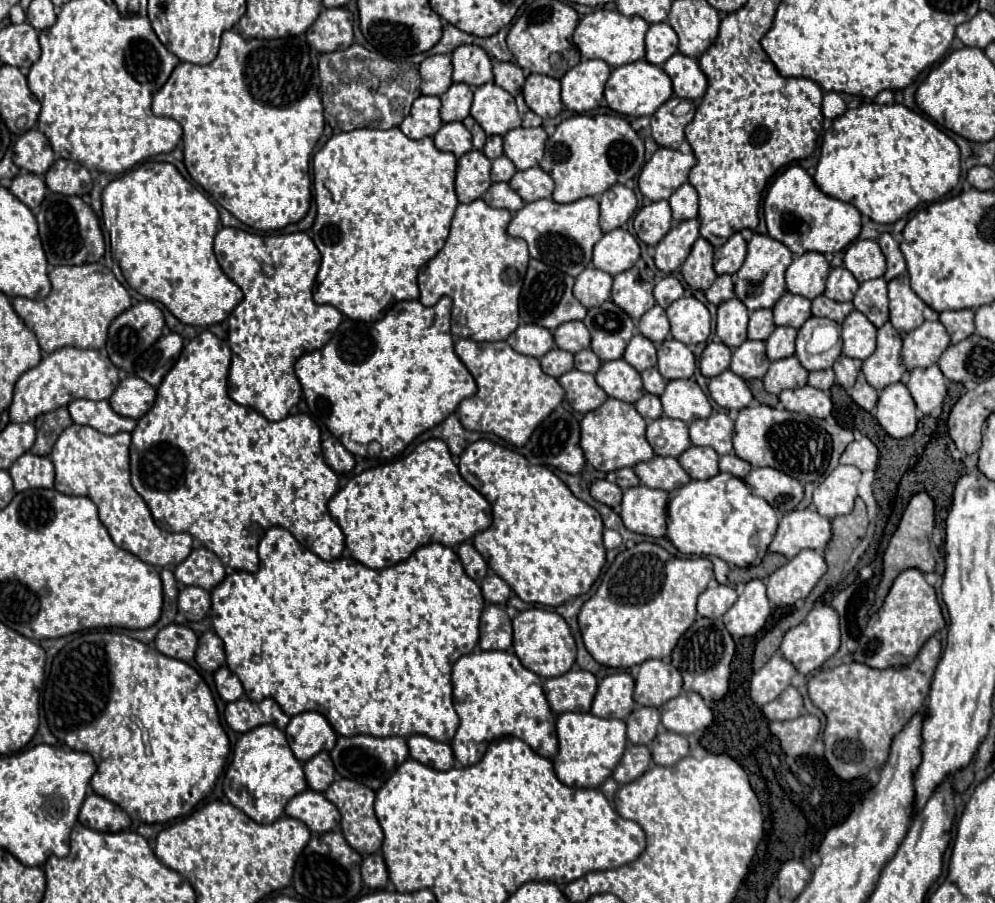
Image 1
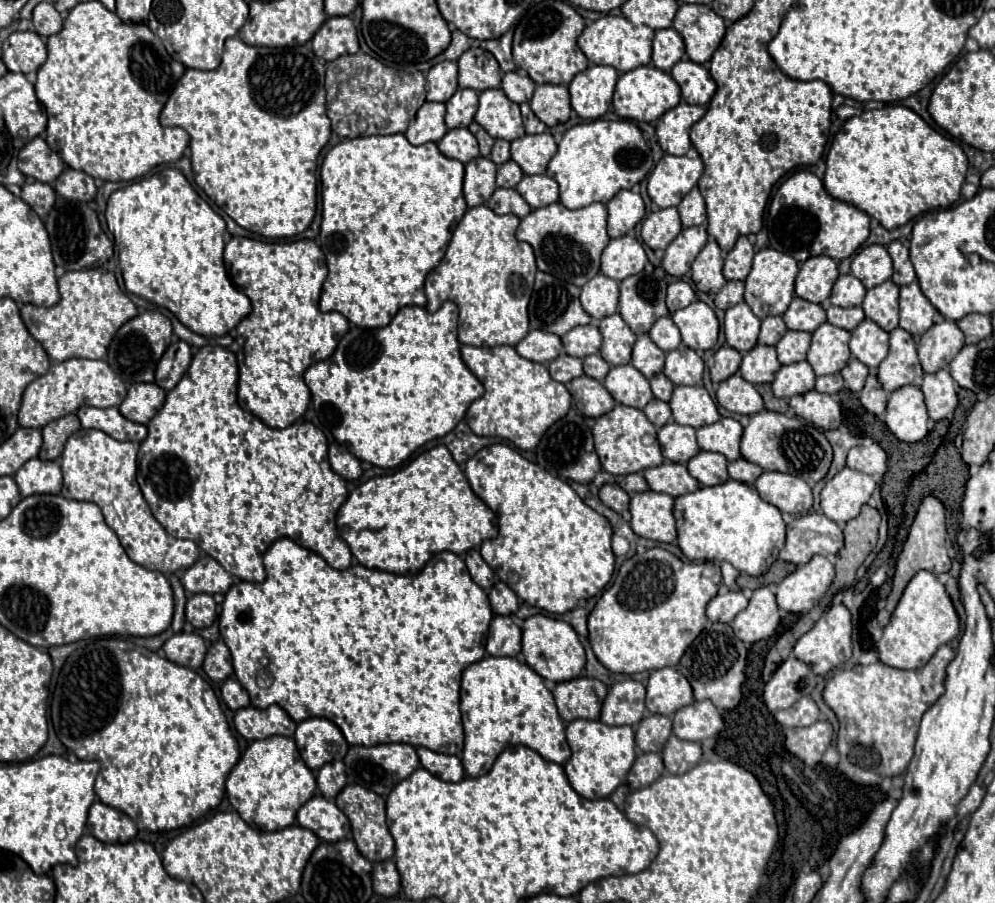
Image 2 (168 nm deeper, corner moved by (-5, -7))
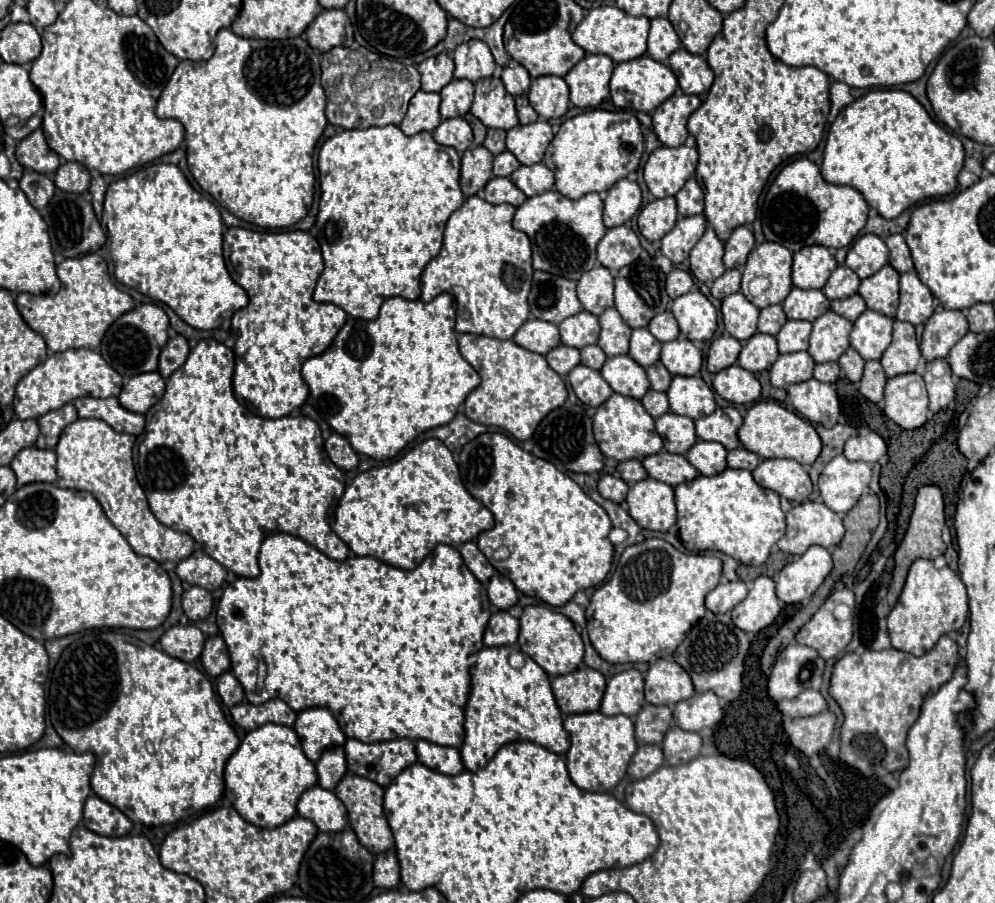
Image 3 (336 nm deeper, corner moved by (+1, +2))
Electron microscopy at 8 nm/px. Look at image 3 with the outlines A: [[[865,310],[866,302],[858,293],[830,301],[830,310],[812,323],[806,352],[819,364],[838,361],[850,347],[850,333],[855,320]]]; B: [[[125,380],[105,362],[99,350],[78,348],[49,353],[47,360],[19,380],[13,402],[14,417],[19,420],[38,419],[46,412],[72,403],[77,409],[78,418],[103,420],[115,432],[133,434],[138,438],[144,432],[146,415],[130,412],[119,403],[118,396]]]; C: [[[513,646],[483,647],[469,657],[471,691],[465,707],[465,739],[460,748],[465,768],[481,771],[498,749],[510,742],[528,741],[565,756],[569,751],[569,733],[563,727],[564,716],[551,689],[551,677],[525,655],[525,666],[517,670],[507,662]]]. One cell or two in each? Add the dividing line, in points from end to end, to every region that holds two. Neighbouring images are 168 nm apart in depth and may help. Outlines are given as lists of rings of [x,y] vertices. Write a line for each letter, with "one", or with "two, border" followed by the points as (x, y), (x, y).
A: two, border (830, 310), (832, 309), (836, 313), (843, 315), (853, 323)
B: two, border (117, 397), (109, 396), (102, 398), (84, 395), (77, 397), (72, 403)
C: one

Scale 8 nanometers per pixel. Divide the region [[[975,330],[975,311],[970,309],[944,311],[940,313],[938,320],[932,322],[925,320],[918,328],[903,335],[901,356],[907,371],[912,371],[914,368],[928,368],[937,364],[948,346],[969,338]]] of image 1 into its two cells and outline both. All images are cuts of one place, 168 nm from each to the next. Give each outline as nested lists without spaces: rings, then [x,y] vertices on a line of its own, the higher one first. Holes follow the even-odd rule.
[[[970,309],[944,311],[940,313],[940,322],[946,327],[951,344],[958,344],[975,333],[975,311]]]
[[[940,319],[932,322],[925,320],[918,328],[903,335],[902,361],[908,372],[914,368],[928,368],[938,363],[940,356],[948,349],[948,346],[951,346],[951,339]]]

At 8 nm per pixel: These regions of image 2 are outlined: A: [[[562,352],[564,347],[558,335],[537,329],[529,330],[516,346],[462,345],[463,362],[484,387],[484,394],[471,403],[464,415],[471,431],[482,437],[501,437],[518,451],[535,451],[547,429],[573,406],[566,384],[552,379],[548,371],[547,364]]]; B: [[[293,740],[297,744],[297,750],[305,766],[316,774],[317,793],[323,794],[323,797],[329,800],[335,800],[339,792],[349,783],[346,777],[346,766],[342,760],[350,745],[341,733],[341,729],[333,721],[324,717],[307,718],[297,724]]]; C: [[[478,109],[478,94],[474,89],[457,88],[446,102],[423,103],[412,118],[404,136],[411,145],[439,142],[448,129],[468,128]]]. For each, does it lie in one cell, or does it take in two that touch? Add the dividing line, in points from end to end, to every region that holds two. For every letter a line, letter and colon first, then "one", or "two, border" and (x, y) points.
A: two, border (514, 346), (513, 348), (518, 354), (546, 365)
B: two, border (341, 760), (328, 761), (315, 773)
C: two, border (446, 102), (443, 120), (448, 128)

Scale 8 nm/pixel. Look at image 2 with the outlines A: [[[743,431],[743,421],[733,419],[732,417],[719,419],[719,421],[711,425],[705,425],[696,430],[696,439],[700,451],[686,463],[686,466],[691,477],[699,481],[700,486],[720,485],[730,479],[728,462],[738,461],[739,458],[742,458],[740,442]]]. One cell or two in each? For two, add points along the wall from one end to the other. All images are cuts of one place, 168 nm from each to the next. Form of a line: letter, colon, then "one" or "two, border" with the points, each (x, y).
A: two, border (700, 450), (720, 452), (727, 462)

